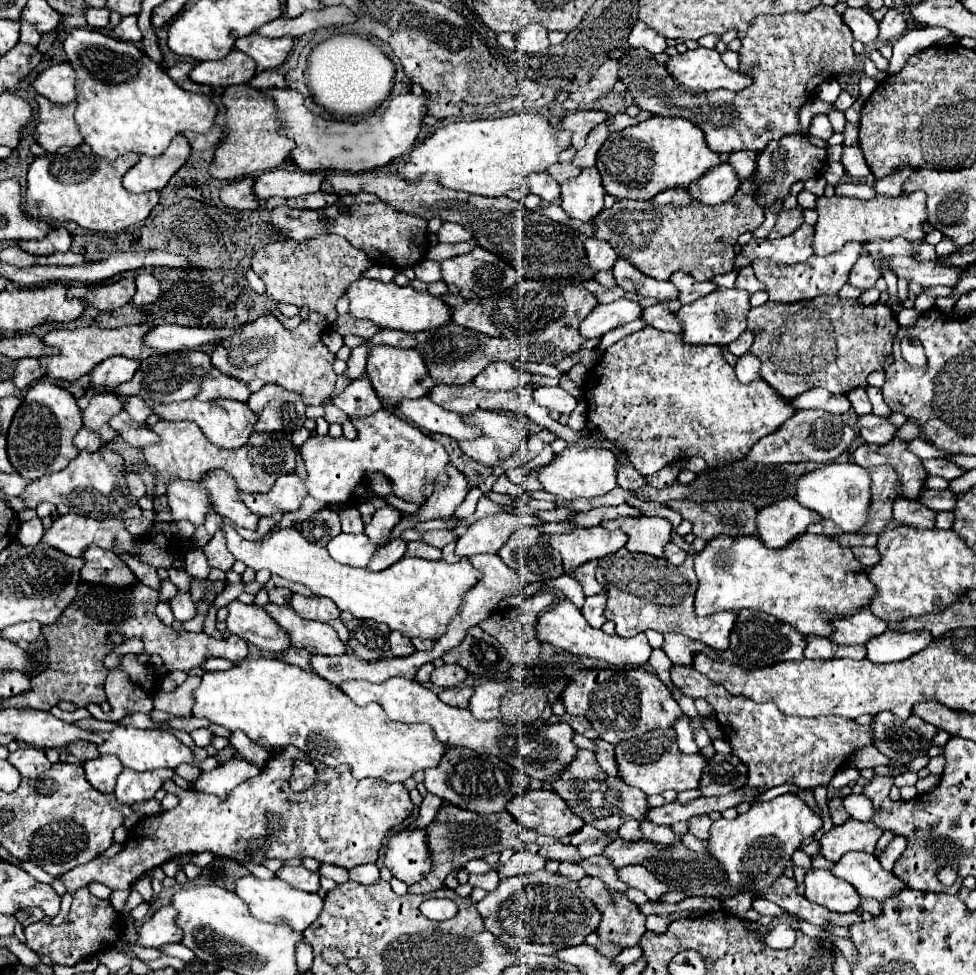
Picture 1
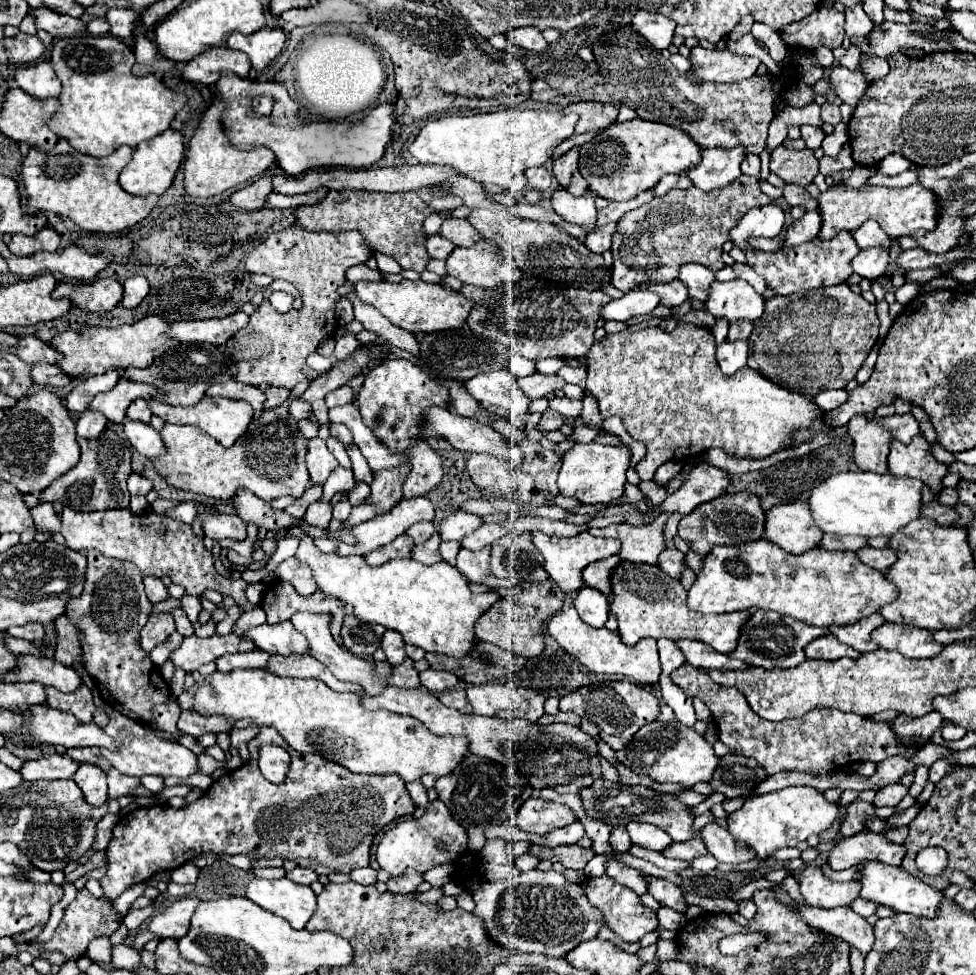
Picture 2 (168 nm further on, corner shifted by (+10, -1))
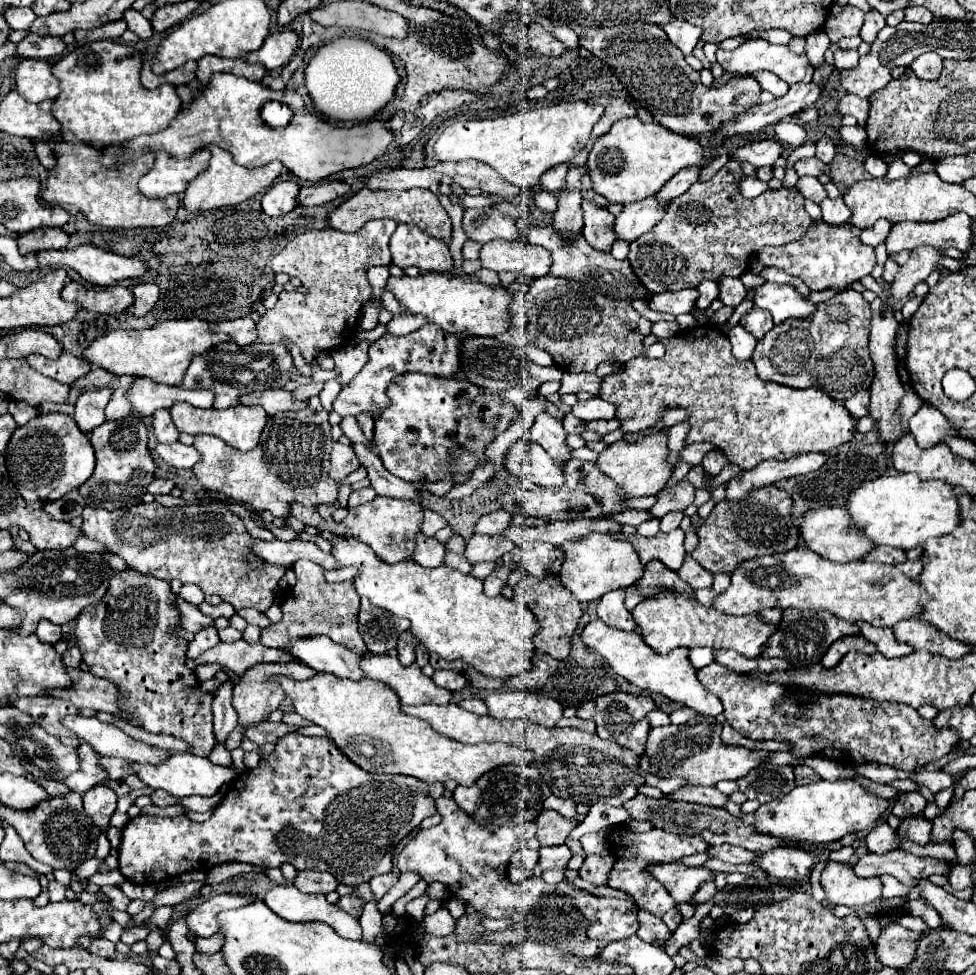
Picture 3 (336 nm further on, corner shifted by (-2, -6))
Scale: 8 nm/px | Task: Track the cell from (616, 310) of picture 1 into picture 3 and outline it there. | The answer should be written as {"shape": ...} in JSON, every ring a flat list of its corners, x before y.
{"shape":[[682,289,676,293,658,293,652,295,648,301,648,307,652,311,664,311,670,315,682,315,690,313,696,301,696,289]]}

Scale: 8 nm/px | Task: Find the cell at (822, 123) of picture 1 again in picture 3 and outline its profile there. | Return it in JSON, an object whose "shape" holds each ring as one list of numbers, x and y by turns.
{"shape":[[820,137,816,141,816,157,828,165,832,163,834,155,836,155,836,143,830,137]]}

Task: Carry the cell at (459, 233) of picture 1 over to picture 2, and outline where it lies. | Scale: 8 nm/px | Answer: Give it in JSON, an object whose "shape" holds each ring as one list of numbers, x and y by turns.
{"shape":[[448,218,442,228,440,234,448,240,452,240,456,246,472,246,474,242,482,240,480,232,466,220,466,218]]}

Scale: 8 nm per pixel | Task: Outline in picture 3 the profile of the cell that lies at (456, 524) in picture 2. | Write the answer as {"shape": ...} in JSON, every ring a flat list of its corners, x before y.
{"shape":[[498,509,494,513,488,513,488,515,484,515,476,521,474,535,492,535,494,537,510,525,510,519,512,519,512,515,502,511,502,509]]}

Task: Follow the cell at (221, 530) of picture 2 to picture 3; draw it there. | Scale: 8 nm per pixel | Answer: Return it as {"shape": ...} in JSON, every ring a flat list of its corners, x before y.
{"shape":[[252,539,250,545,252,553,256,553,260,559,280,565,280,567,292,567,298,559,310,559,318,563,324,569,334,569,332,567,332,555,324,553,316,543,306,543,306,541,264,541,264,539]]}

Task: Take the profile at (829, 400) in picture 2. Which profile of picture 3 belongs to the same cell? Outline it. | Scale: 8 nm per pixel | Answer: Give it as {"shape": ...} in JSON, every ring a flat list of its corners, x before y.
{"shape":[[862,391,862,393,858,393,858,395,852,395,852,399,844,401,844,407,848,409,848,413,850,413,854,419,860,419,860,417,868,415,868,401,870,401,868,391]]}

